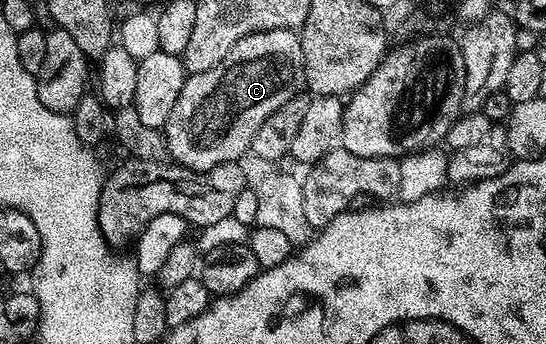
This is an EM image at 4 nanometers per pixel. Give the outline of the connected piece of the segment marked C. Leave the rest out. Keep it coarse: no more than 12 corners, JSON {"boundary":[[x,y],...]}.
{"boundary":[[242,37],[161,130],[195,173],[250,150],[305,85],[302,39]]}

